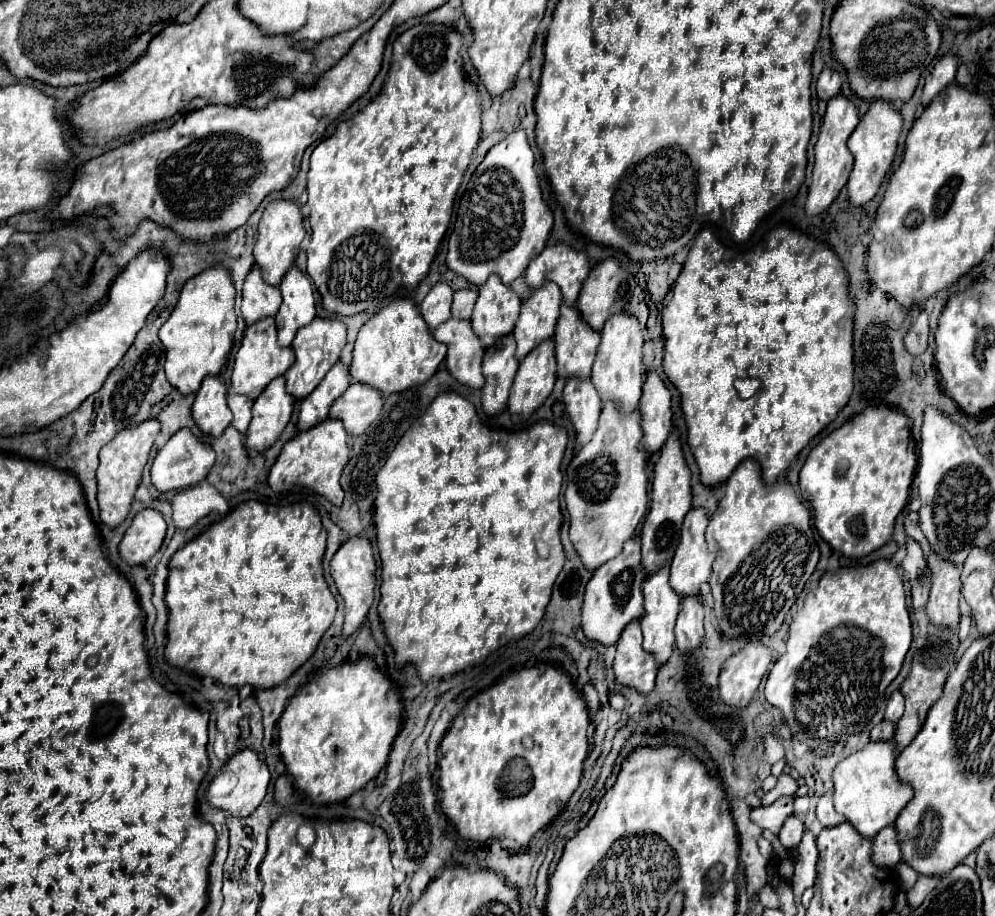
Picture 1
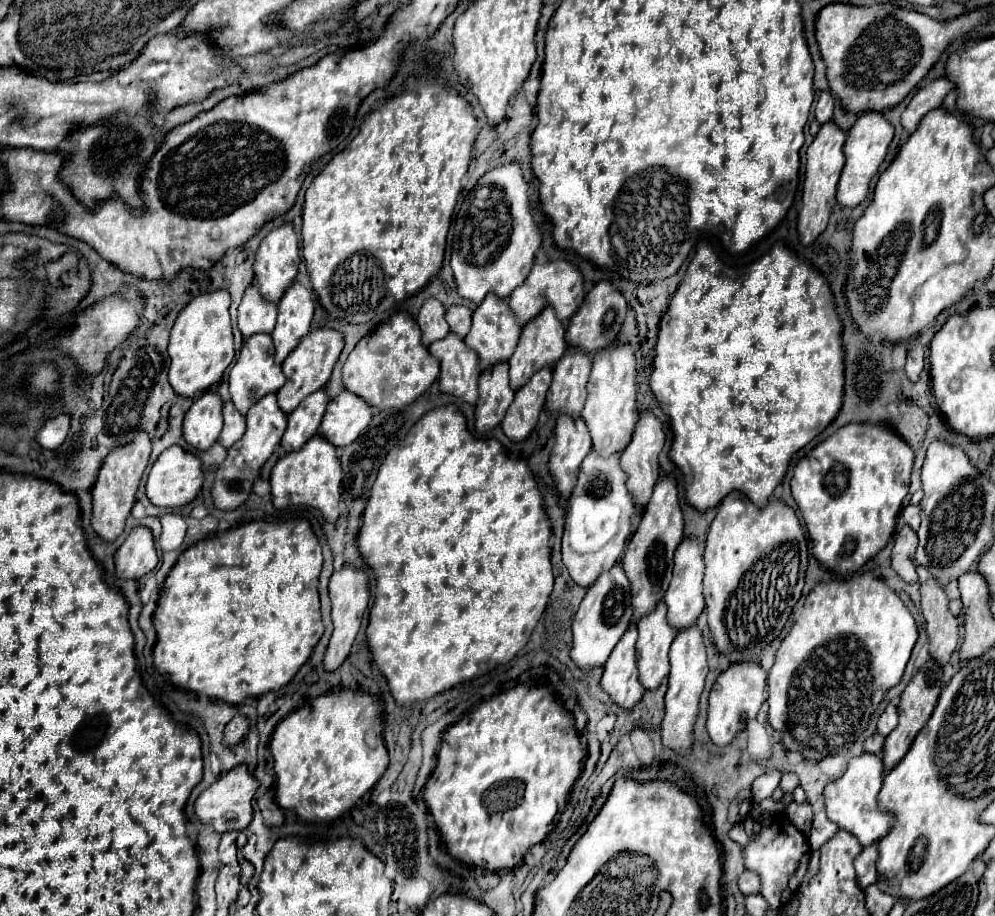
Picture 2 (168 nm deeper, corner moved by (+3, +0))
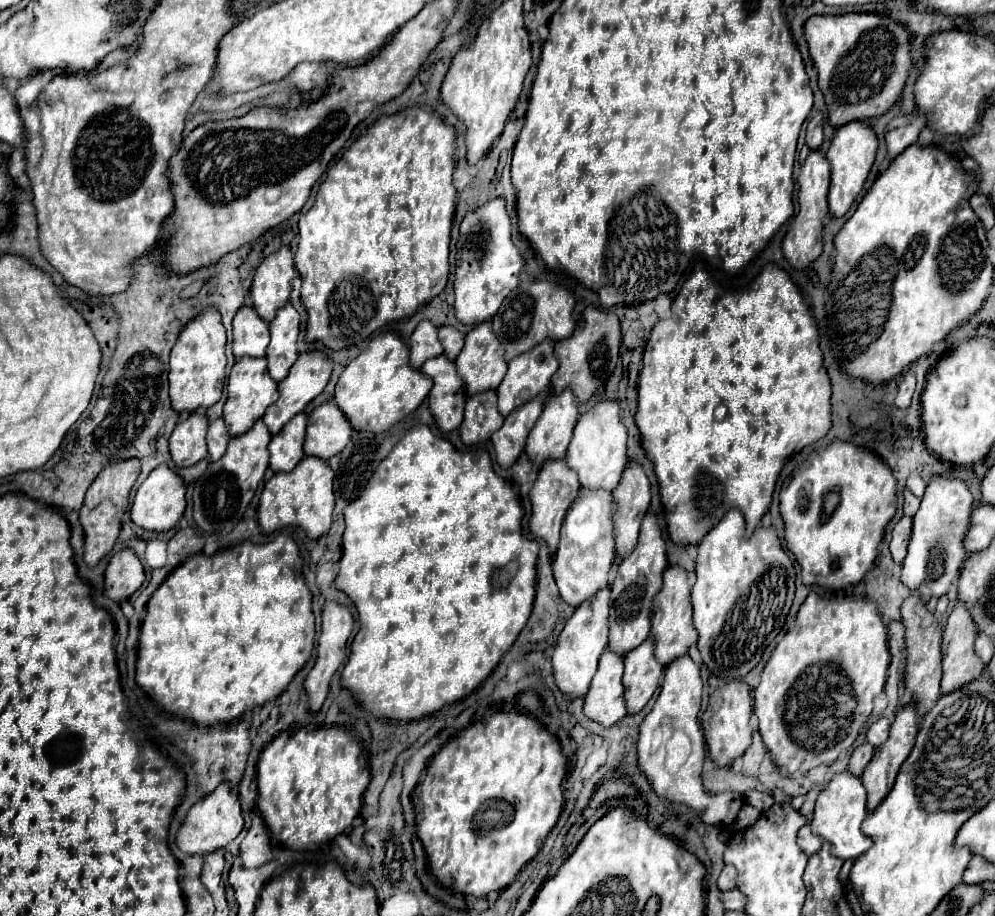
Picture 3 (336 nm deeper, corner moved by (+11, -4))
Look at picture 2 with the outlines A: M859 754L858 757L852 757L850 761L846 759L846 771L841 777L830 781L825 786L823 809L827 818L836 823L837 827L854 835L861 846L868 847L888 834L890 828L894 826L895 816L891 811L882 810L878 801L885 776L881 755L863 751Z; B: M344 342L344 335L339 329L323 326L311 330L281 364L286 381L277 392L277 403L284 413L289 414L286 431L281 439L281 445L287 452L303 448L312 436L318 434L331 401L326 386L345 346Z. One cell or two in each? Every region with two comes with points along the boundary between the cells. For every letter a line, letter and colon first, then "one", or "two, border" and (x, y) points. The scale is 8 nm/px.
A: one
B: two, border (325, 386), (309, 394), (288, 413)

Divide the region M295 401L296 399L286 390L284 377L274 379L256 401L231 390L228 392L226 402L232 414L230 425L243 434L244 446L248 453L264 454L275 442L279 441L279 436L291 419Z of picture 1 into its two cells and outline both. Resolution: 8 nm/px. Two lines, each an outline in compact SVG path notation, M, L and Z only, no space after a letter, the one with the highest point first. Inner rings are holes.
M284 377L274 379L254 401L252 421L244 436L248 453L264 454L287 427L296 399L286 390Z
M228 392L226 402L232 414L231 426L235 427L239 433L246 433L252 421L252 408L254 401L245 395Z

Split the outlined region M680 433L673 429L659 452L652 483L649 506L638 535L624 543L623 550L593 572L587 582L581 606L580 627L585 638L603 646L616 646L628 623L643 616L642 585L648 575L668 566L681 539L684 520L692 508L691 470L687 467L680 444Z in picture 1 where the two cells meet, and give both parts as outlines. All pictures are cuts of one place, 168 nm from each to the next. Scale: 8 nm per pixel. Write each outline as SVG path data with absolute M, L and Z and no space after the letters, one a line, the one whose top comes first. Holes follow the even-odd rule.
M673 429L659 452L652 483L649 484L649 506L639 526L641 543L641 567L644 576L652 575L663 566L668 566L675 555L681 539L684 520L692 508L691 470L687 467L680 444L680 433Z
M636 535L624 543L619 555L596 569L587 582L580 615L580 627L585 638L603 646L616 646L626 625L643 616L642 585L645 578L641 567L640 538Z

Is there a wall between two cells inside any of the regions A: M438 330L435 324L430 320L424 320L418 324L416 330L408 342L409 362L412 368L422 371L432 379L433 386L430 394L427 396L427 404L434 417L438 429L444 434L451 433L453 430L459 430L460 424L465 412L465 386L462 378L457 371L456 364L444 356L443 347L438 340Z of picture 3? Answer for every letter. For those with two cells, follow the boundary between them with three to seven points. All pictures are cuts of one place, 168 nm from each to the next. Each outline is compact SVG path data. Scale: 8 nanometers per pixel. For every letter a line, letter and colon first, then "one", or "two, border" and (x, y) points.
A: two, border (442, 354), (440, 353), (433, 358), (429, 358), (419, 369)

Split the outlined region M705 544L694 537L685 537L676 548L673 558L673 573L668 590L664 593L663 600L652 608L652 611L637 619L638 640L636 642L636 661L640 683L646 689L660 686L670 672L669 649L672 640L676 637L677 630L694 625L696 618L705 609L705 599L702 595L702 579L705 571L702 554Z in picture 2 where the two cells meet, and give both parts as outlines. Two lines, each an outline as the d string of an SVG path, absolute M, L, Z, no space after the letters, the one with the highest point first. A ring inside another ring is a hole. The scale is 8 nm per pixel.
M685 537L676 548L673 558L673 573L668 590L664 593L663 600L667 606L668 622L674 630L694 625L696 618L705 609L705 599L702 595L702 579L705 571L702 554L705 551L705 544L694 537Z
M664 600L637 619L636 624L639 637L635 650L640 683L646 689L657 688L670 672L669 649L677 630L668 622Z

